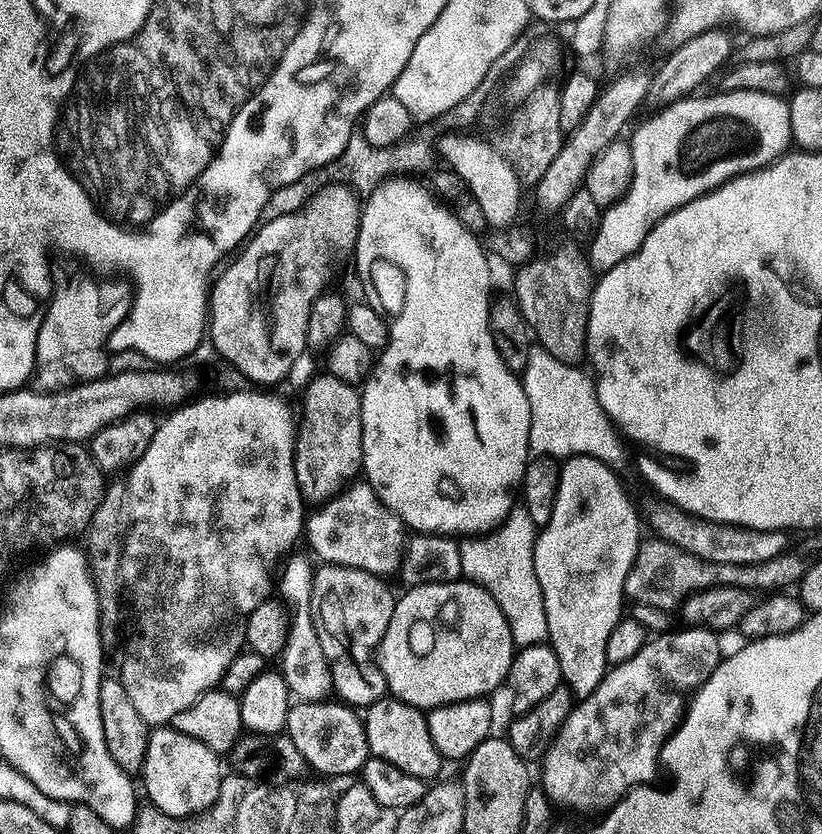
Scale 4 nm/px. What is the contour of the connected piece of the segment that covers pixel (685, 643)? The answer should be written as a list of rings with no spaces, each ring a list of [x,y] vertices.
[[[691,626],[681,628],[681,632],[669,630],[653,635],[630,662],[611,665],[596,689],[583,697],[564,719],[542,761],[542,787],[553,805],[566,804],[600,814],[620,801],[631,788],[655,781],[660,751],[680,724],[686,711],[686,698],[707,682],[722,659],[721,637],[715,631]]]

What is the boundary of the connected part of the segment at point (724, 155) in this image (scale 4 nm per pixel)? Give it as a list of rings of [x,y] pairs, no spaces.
[[[754,90],[717,91],[715,95],[667,103],[631,129],[634,178],[624,197],[603,209],[598,230],[590,237],[586,257],[593,273],[608,272],[630,258],[642,246],[646,234],[669,212],[734,176],[763,168],[789,151],[793,138],[787,99]]]

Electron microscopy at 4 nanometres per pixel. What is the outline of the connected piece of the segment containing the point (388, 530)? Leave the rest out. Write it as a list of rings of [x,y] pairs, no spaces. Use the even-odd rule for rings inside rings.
[[[352,482],[323,501],[317,512],[306,516],[306,540],[326,564],[341,564],[358,570],[366,570],[371,576],[388,578],[401,566],[405,551],[406,525],[378,498],[367,483]]]

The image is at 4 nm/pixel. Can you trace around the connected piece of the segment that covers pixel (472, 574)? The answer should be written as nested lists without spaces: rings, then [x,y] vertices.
[[[514,506],[492,531],[468,534],[459,541],[461,577],[485,588],[498,602],[502,614],[506,614],[506,622],[510,622],[510,634],[517,649],[543,644],[548,639],[546,602],[542,602],[542,586],[538,586],[538,574],[534,574],[537,535],[538,526],[527,510]]]

